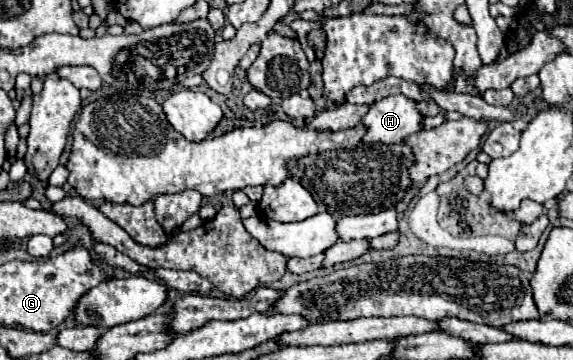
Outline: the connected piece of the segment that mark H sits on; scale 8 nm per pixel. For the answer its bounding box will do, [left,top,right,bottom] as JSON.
[362,96,422,144]

